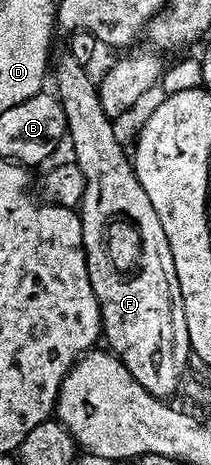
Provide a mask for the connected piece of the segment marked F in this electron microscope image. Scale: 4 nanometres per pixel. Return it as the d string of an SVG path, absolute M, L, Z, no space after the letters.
M67 51L61 52L57 61L55 58L54 73L55 69L54 92L60 98L62 109L66 111L66 137L69 142L72 140L72 153L76 156L73 157L74 164L80 168L86 179L78 212L82 223L86 267L100 308L103 340L108 340L107 348L119 357L130 375L134 375L134 379L138 379L138 383L142 383L142 387L146 387L150 395L172 399L180 380L181 385L185 380L184 368L188 365L188 357L190 361L192 344L190 331L186 327L182 287L178 287L178 271L174 271L174 255L170 255L166 231L162 231L158 211L154 211L146 191L142 191L142 183L138 183L138 175L132 168L129 154L124 154L124 149L116 138L116 129L112 126L115 125L113 118L102 111L100 90L94 77L92 81L89 70Z

